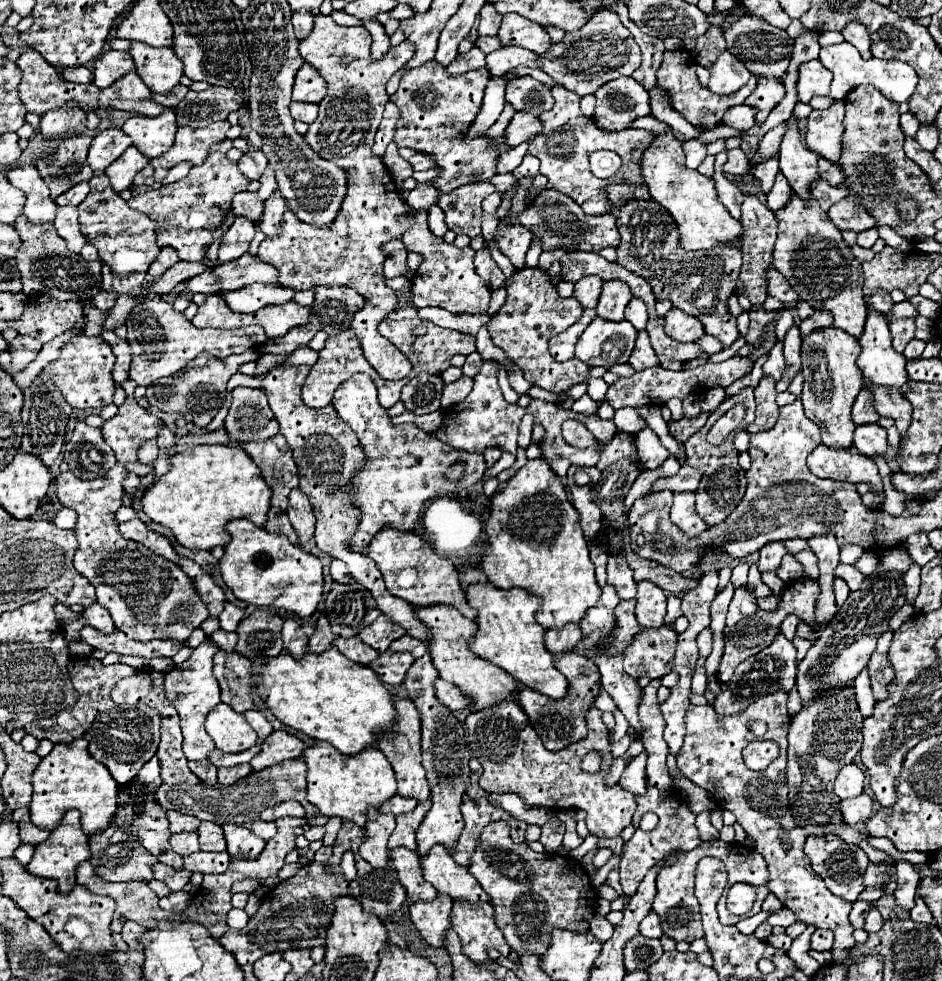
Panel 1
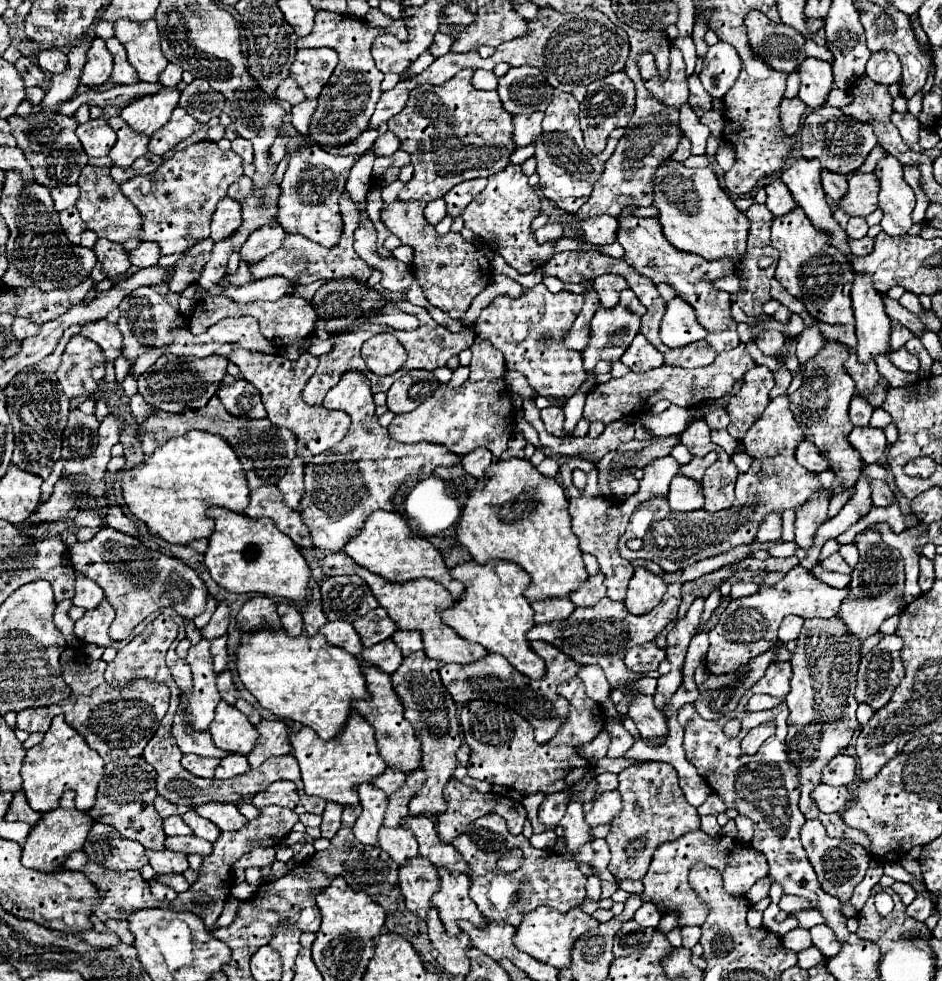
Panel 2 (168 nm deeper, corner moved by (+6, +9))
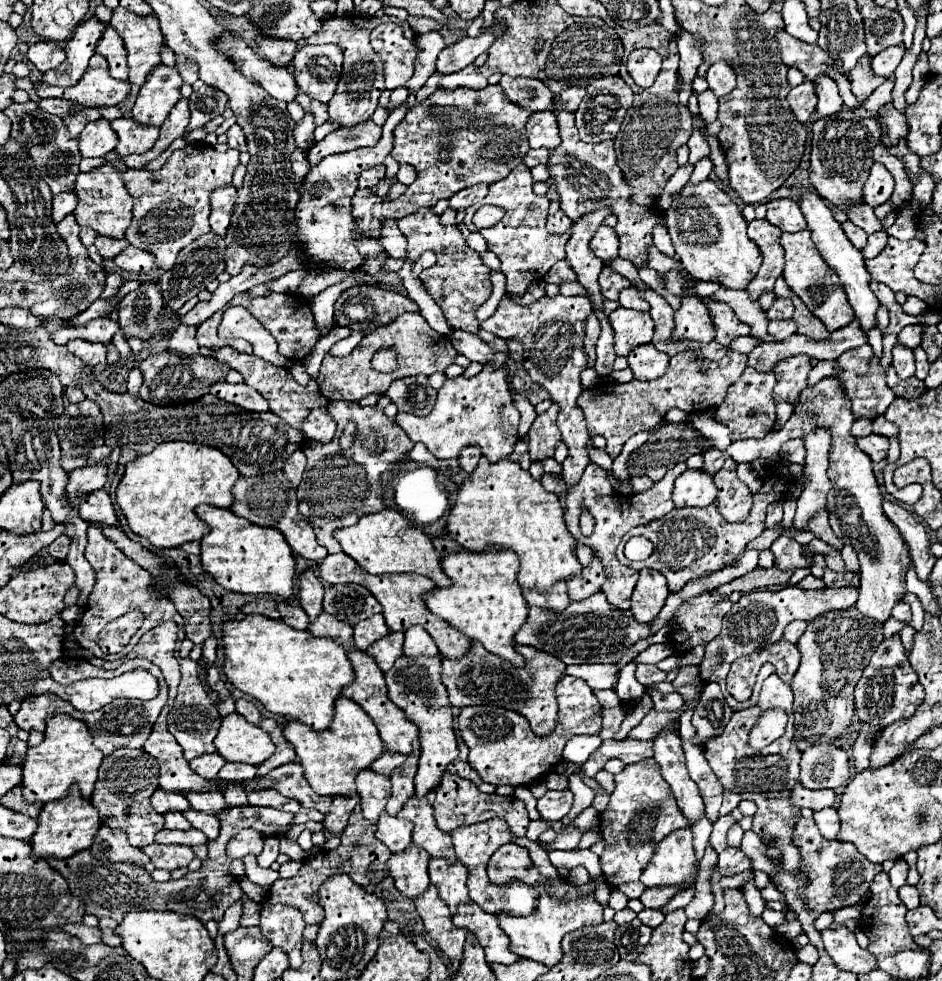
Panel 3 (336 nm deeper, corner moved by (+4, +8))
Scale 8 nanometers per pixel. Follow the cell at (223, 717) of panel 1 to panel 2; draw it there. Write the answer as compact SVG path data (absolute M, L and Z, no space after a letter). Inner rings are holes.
M226 701L218 703L216 717L208 731L212 735L212 743L228 753L248 755L258 743L256 727L248 723L244 713L240 713L236 707L228 705Z

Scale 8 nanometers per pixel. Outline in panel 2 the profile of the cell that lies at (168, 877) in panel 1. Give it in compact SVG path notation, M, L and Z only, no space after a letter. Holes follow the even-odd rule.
M162 849L162 851L148 851L146 855L150 859L152 869L158 875L164 875L164 873L184 873L188 869L186 855L182 855L182 853L174 853L174 851Z

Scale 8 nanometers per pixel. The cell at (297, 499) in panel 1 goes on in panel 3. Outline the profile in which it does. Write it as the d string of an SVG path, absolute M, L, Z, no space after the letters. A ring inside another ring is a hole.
M296 450L296 452L286 460L286 466L284 466L284 474L286 474L286 478L292 482L294 488L298 488L304 470L306 470L306 456L304 456L302 450Z

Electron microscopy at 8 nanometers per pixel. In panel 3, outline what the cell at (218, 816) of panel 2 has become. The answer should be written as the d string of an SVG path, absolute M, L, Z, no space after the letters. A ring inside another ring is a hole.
M220 790L212 792L186 792L184 794L190 802L190 806L198 812L206 812L210 816L218 816L220 812L226 810L226 800Z

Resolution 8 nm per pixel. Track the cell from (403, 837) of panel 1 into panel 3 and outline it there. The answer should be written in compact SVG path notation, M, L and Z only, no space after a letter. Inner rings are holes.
M416 740L412 754L390 776L390 780L392 780L392 796L390 796L390 800L386 804L386 814L388 816L396 816L402 810L402 804L414 796L414 774L416 774L418 758L420 758L420 742Z

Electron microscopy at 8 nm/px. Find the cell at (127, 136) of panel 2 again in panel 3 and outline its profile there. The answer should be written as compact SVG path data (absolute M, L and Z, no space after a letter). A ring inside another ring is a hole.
M118 118L118 120L112 120L110 124L114 132L118 134L116 152L120 156L148 152L154 146L158 138L158 130L160 130L156 126L140 126L130 118Z

